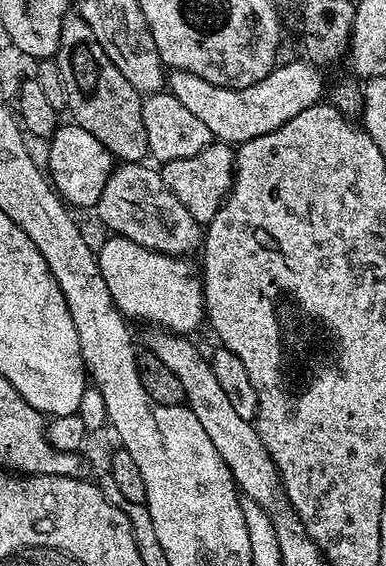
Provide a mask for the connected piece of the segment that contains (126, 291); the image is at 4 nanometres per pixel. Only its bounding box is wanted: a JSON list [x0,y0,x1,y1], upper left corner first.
[97,236,205,336]

